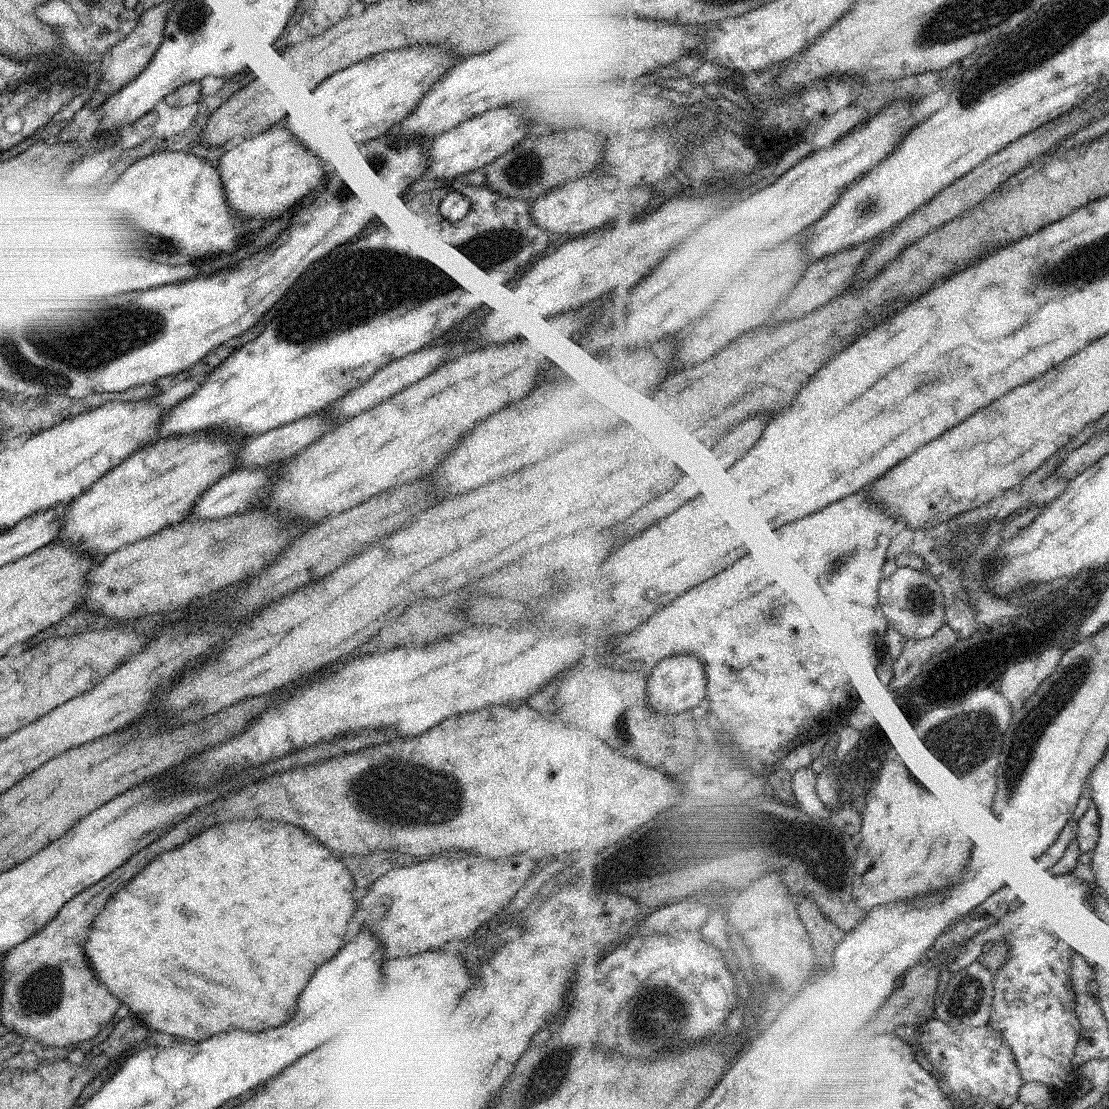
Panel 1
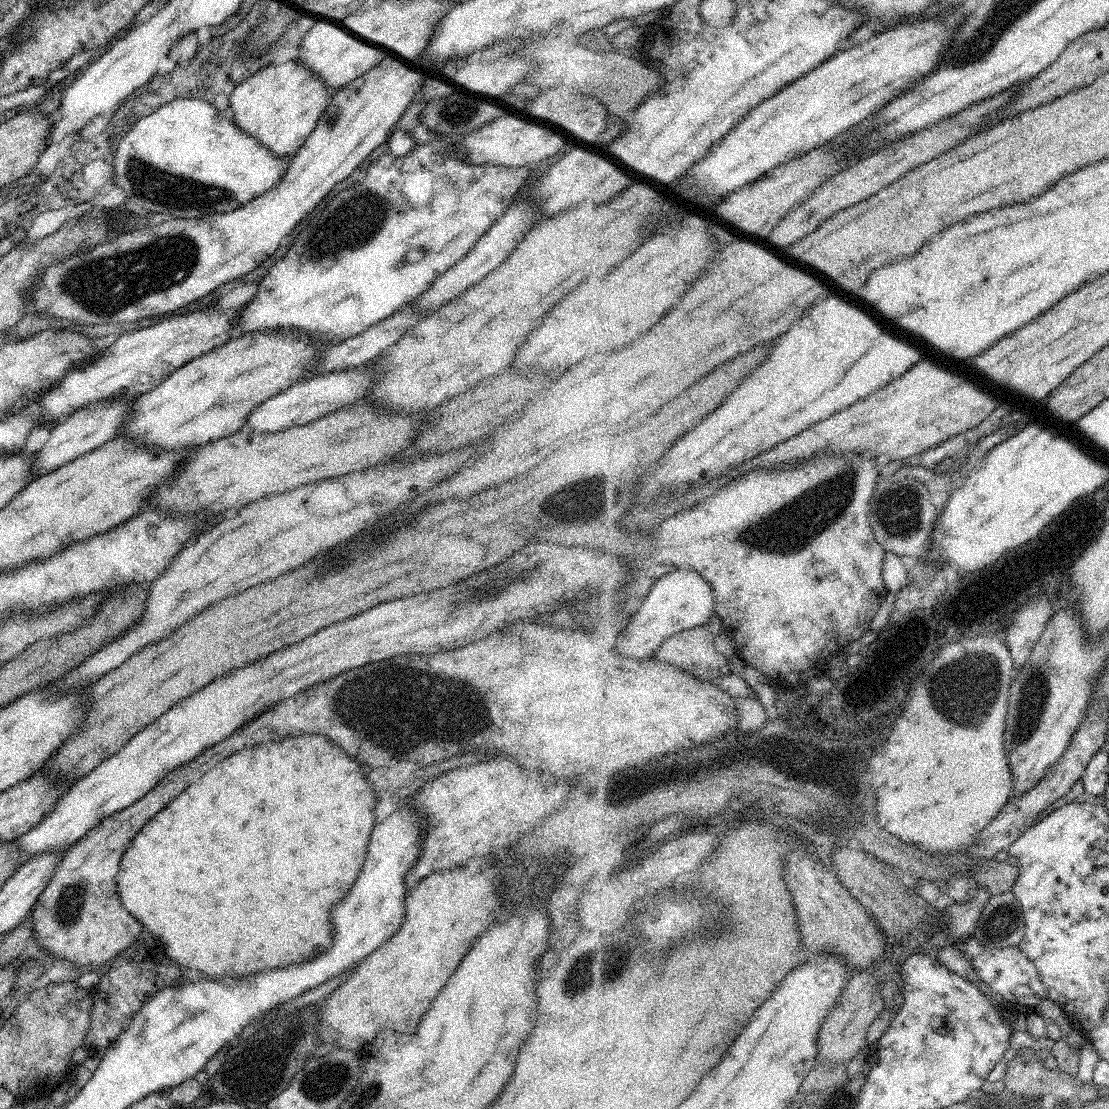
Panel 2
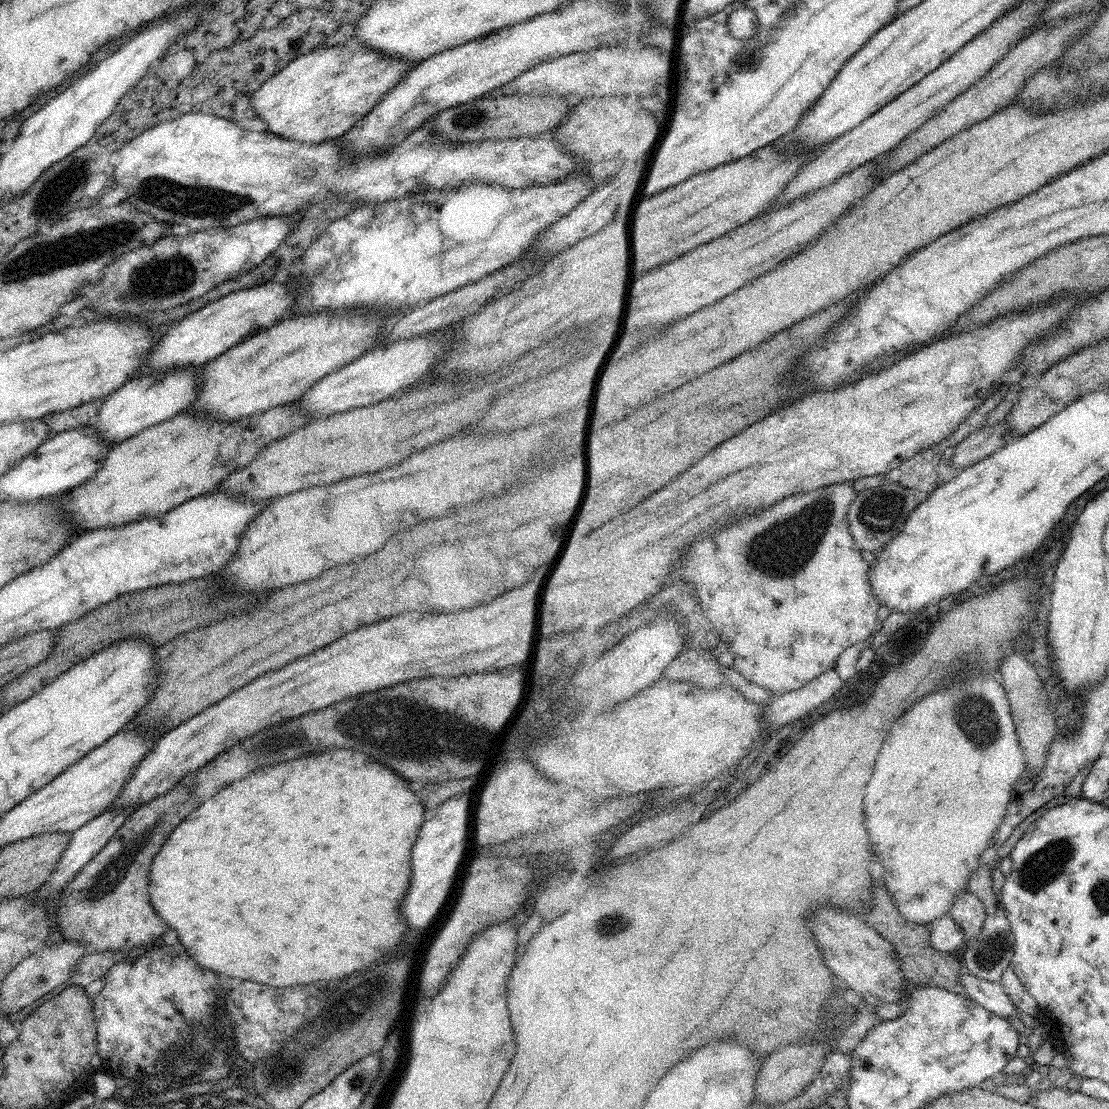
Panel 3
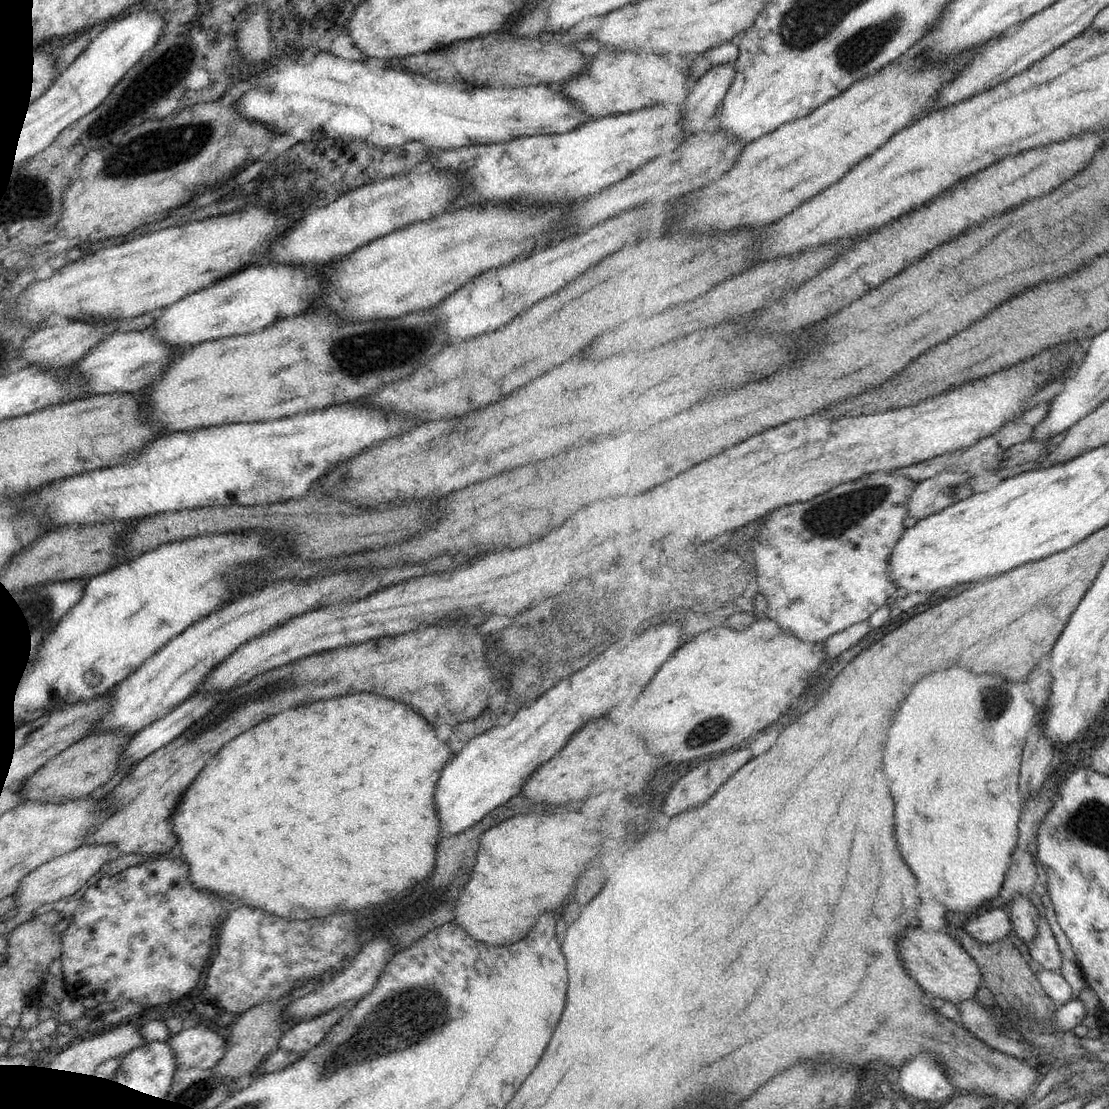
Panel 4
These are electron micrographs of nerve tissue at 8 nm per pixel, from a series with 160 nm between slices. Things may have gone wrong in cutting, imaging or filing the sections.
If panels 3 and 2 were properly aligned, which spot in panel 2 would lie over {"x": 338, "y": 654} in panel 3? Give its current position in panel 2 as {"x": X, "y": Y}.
{"x": 332, "y": 631}

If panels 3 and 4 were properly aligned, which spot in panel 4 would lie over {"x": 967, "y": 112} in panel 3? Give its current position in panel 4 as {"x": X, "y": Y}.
{"x": 1016, "y": 97}

